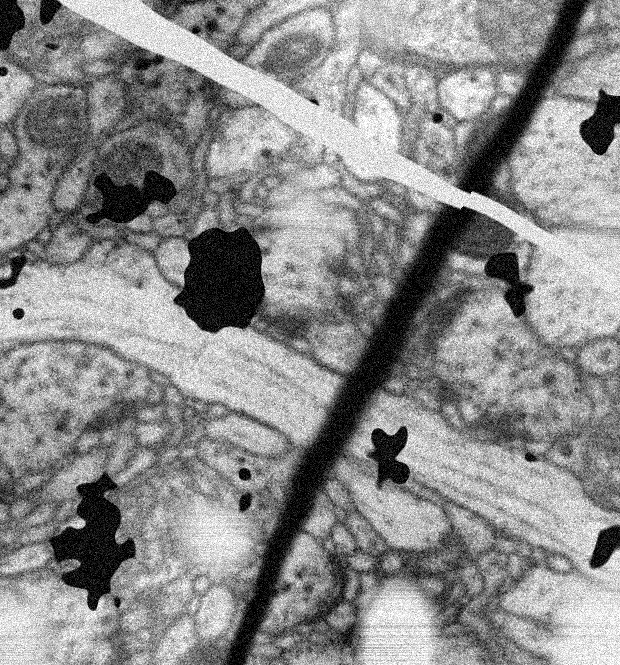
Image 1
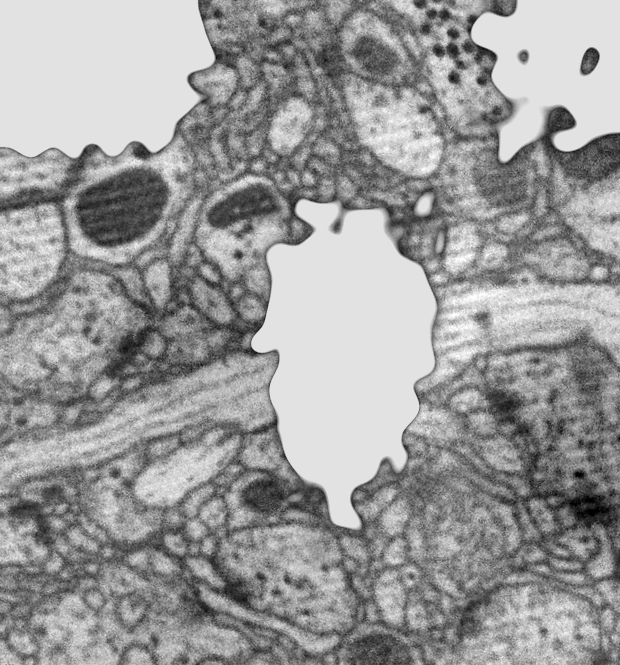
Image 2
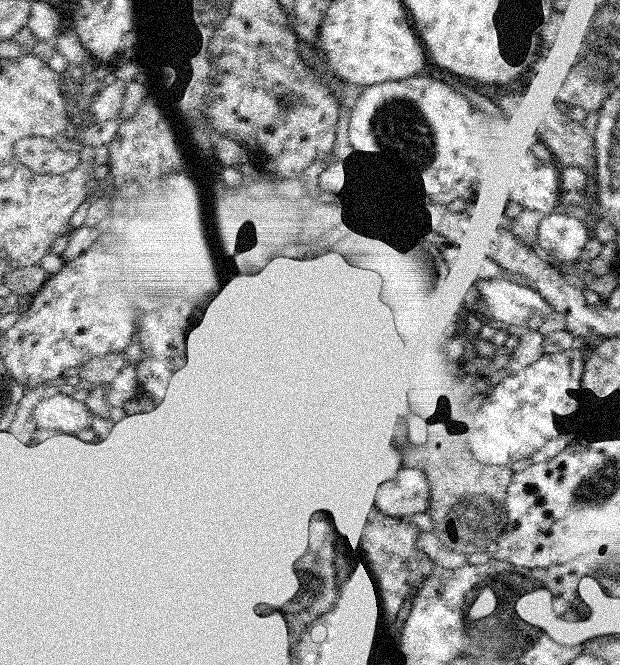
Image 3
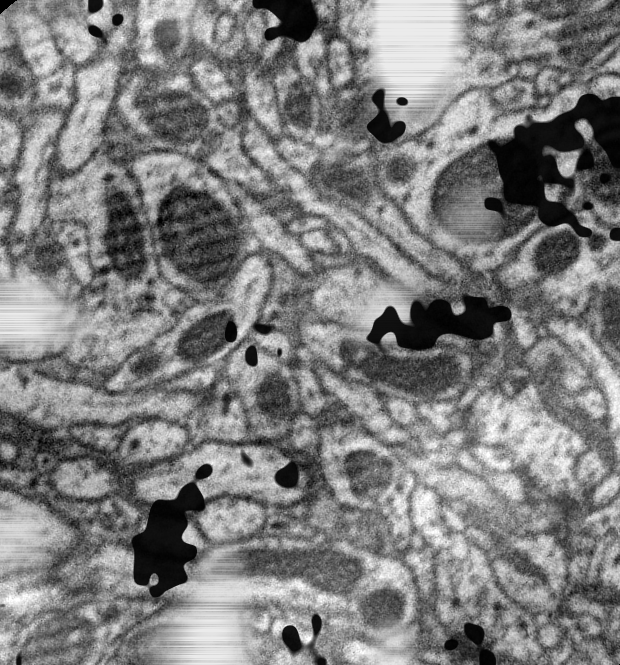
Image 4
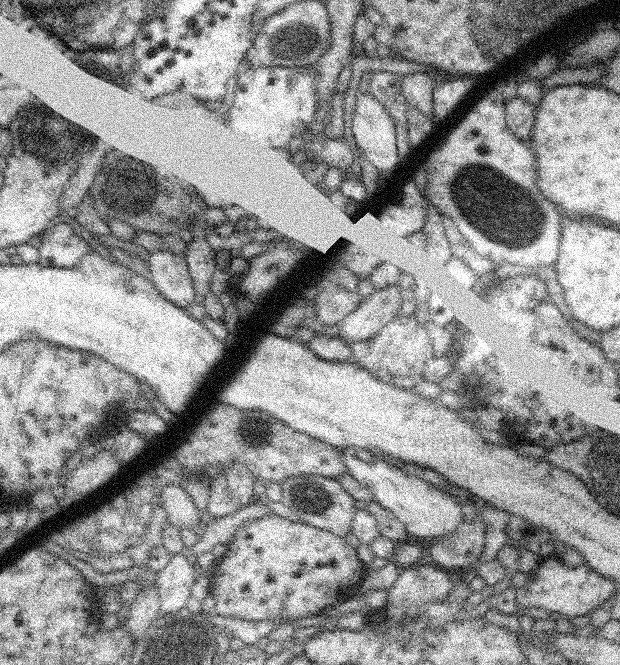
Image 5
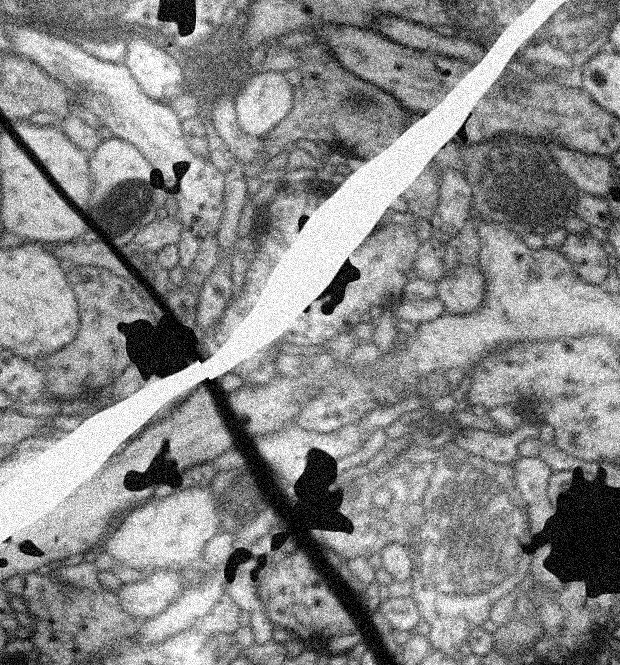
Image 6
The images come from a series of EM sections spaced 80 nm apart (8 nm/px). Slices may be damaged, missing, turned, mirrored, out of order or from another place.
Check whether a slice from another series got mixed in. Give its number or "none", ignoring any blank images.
4

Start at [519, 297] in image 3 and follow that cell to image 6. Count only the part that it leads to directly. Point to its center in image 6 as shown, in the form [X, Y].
[264, 103]

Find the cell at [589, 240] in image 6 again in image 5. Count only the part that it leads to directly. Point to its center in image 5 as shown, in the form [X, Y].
[63, 246]

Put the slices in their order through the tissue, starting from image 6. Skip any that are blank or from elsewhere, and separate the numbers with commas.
6, 1, 5, 2, 3

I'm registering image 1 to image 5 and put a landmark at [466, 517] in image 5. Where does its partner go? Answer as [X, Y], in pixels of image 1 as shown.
[444, 523]

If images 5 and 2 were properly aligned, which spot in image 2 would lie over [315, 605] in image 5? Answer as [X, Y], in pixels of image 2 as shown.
[255, 607]

